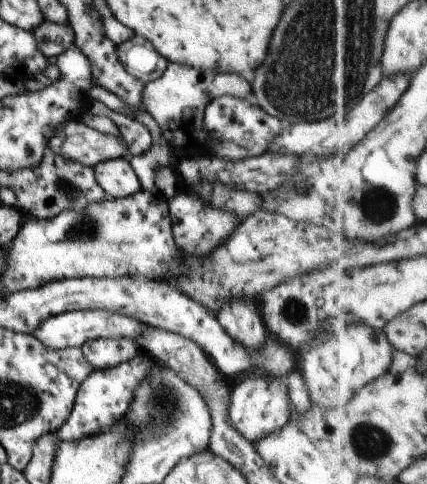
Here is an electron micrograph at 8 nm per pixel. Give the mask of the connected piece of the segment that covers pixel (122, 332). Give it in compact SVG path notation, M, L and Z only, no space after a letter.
M98 309L71 310L46 318L32 335L36 337L37 341L52 350L81 348L88 341L95 341L99 338L129 338L134 340L139 347L139 337L143 336L147 327L135 318L117 312Z

